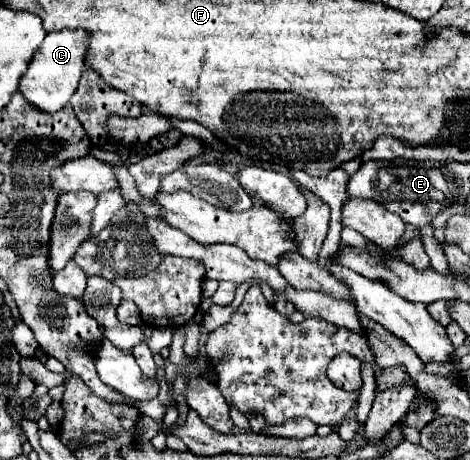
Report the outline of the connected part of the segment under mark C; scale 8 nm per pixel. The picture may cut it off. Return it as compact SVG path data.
M61 30L47 34L41 46L35 50L31 64L23 74L23 80L19 82L19 92L23 94L23 98L33 108L47 114L61 110L69 102L79 84L81 72L85 68L83 56L87 52L87 44L89 44L89 34L83 30Z

